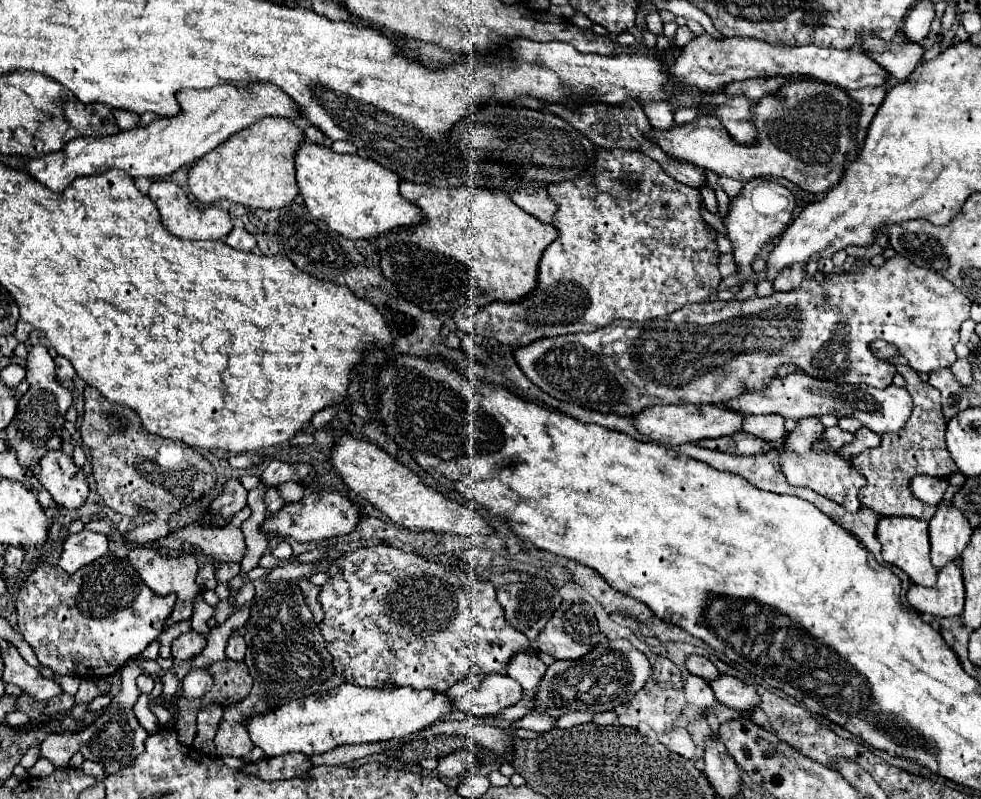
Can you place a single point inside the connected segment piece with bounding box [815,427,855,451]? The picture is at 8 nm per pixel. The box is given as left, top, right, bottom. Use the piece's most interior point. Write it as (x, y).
(834, 437)

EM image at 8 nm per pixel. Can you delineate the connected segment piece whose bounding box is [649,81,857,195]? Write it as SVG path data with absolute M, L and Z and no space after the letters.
M791 81L789 85L775 91L775 97L773 97L773 93L767 93L763 99L759 99L759 105L753 109L751 121L759 129L759 145L751 145L751 147L735 145L731 141L731 137L727 135L727 131L723 129L723 125L719 123L719 119L711 117L711 115L707 115L707 117L699 115L693 123L677 125L675 129L669 129L669 131L651 129L649 137L653 139L653 143L663 147L671 157L689 161L701 169L709 169L709 171L717 173L719 177L725 175L725 177L737 179L741 183L747 183L753 177L781 177L781 179L787 179L787 181L799 185L803 191L821 195L821 193L829 191L841 179L847 157L855 153L857 127L853 129L853 133L849 131L849 121L855 119L849 103L851 103L851 97L837 85Z

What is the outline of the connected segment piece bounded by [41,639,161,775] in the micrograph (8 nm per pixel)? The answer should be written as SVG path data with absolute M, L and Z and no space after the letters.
M155 639L153 643L149 643L149 647L133 661L129 661L119 673L123 677L123 685L119 689L119 693L111 699L107 711L103 711L87 729L83 731L75 731L75 733L51 733L43 743L41 743L41 757L49 759L53 765L57 767L67 767L69 765L69 759L75 755L75 753L83 753L85 759L89 761L97 761L97 763L103 763L107 773L113 775L117 773L119 769L131 765L135 761L137 755L141 755L145 751L145 739L147 739L147 731L139 725L137 717L133 715L133 705L139 697L139 689L135 685L135 679L137 675L141 675L143 671L139 671L139 667L135 665L139 659L157 659L159 657L159 647L161 643Z

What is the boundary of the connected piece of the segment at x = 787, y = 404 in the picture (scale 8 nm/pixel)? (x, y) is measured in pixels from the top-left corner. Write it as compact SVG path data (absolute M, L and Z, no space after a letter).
M803 371L789 373L785 377L773 377L771 385L763 391L745 391L739 397L723 403L727 409L743 415L771 415L777 413L785 419L803 419L811 415L837 415L837 417L855 417L871 431L883 435L899 431L911 413L911 395L905 387L889 385L885 389L875 389L869 385L839 385L835 381L821 381Z

